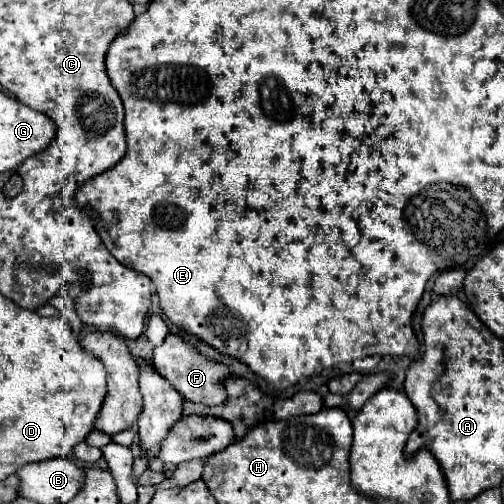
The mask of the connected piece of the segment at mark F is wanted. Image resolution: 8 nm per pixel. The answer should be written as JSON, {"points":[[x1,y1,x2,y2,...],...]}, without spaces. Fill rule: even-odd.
{"points":[[168,334,166,340,160,346,154,348,152,366,188,402,200,402,200,404,206,404,206,406,218,406,218,404,222,404,226,400,226,392,222,388,222,380,230,376,230,370,224,364,210,362,208,358,204,358,204,356,196,354,194,350,190,350,180,336]]}

